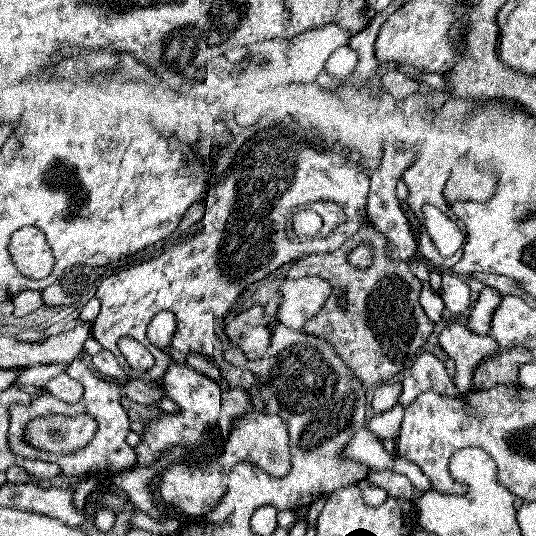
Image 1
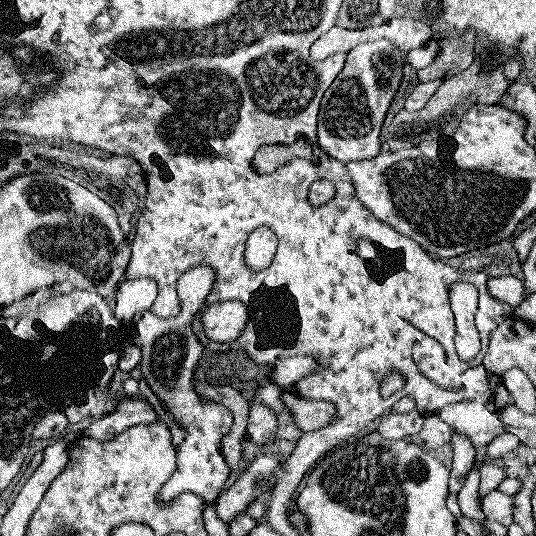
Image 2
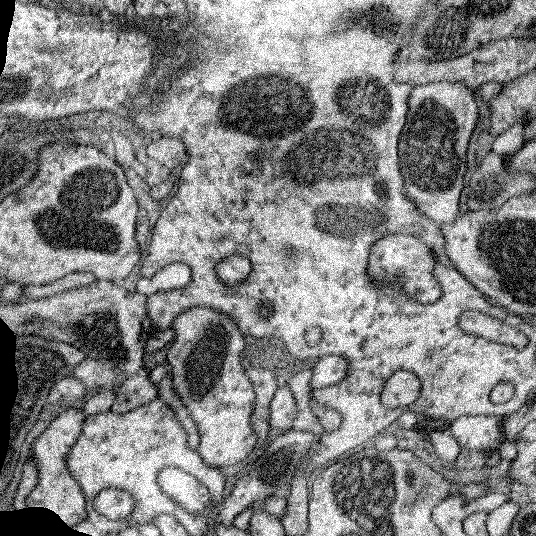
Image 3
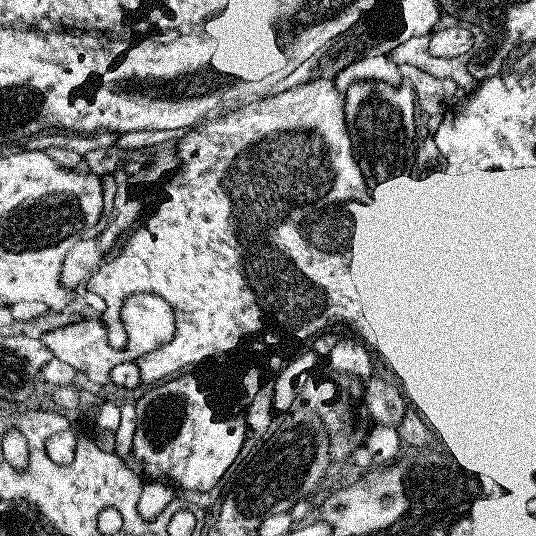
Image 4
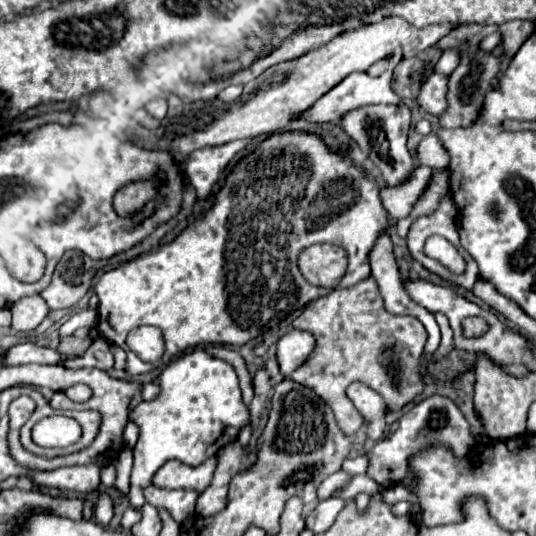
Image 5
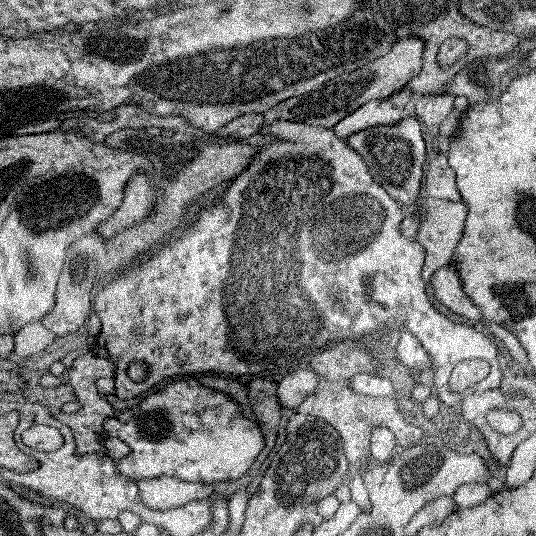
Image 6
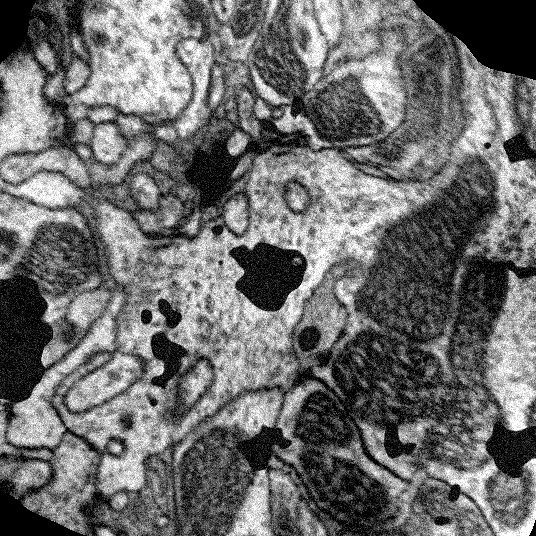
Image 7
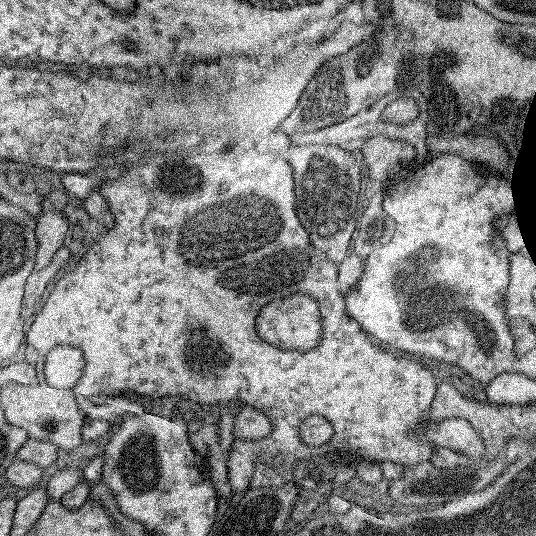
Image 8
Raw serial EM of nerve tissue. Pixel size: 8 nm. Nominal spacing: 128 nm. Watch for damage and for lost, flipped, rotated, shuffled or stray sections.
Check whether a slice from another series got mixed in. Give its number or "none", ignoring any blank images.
none

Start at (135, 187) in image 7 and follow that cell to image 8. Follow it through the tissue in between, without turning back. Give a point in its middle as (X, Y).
(240, 464)

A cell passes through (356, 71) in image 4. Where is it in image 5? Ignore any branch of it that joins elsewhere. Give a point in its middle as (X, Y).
(356, 90)

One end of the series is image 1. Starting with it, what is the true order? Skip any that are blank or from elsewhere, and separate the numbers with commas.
1, 5, 6, 4, 8, 3, 2, 7

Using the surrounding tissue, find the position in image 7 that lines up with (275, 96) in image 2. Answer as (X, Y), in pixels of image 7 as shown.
(379, 367)

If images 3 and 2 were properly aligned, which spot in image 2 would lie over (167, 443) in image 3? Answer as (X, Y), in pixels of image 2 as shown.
(153, 466)

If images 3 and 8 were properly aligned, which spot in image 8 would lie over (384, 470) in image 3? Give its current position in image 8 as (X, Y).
(345, 532)

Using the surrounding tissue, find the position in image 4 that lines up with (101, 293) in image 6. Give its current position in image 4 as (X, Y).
(99, 279)

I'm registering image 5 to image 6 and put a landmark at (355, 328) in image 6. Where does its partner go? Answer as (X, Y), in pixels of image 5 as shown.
(338, 294)

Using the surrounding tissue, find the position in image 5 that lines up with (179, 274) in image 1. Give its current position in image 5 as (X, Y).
(192, 272)

